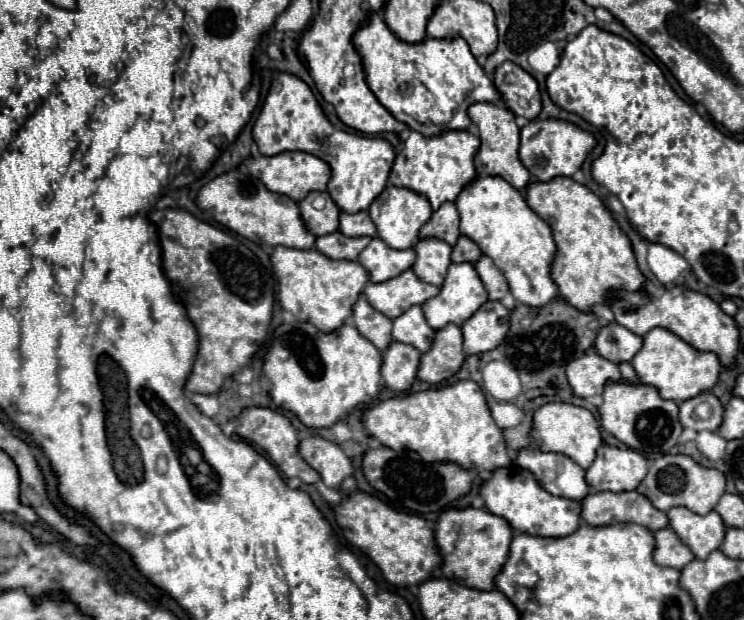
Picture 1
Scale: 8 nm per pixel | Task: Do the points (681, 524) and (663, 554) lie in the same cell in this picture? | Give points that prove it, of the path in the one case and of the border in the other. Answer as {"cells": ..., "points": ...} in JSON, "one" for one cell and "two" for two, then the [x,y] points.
{"cells":"two","points":[[669,527],[672,530],[674,530],[674,532],[678,535],[678,538],[680,538],[680,540],[692,551],[692,554],[694,554],[695,559]]}

